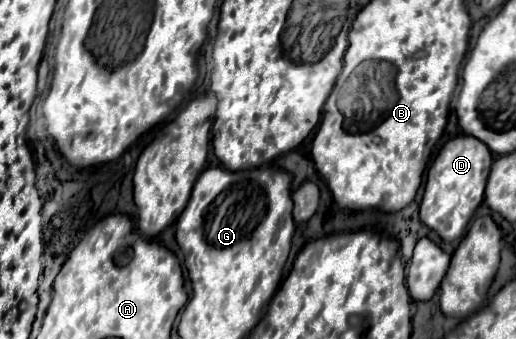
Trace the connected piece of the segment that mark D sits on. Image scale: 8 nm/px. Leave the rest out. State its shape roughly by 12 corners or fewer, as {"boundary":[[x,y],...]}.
{"boundary":[[445,142],[427,172],[421,222],[461,238],[483,200],[493,154]]}

